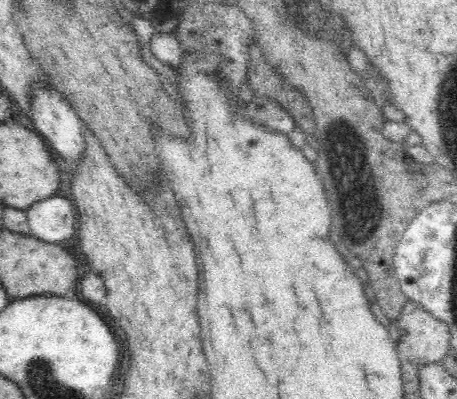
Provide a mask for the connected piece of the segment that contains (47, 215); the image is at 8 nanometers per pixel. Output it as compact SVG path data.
M46 197L32 203L25 212L30 234L47 243L57 244L75 233L76 208L67 197Z

